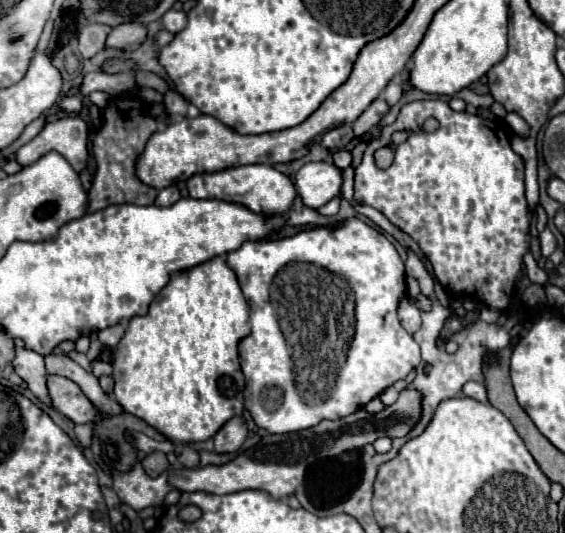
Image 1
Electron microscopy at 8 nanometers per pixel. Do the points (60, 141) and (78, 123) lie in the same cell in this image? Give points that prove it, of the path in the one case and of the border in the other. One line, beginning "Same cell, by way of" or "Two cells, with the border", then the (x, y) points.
Same cell, by way of (67, 129)

